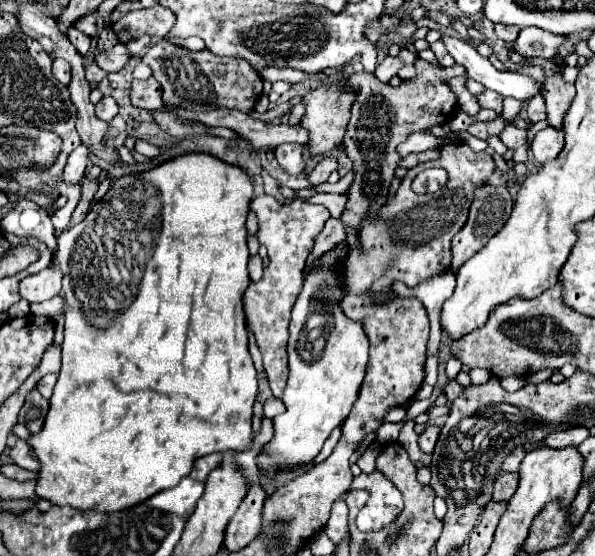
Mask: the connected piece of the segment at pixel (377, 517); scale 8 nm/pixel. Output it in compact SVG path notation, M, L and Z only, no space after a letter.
M377 471L353 477L351 491L355 489L369 489L371 493L367 505L359 511L357 517L357 527L361 531L379 531L387 527L403 509L401 493L397 493L397 489L393 489L393 483L389 483L389 479L381 477L381 473Z

